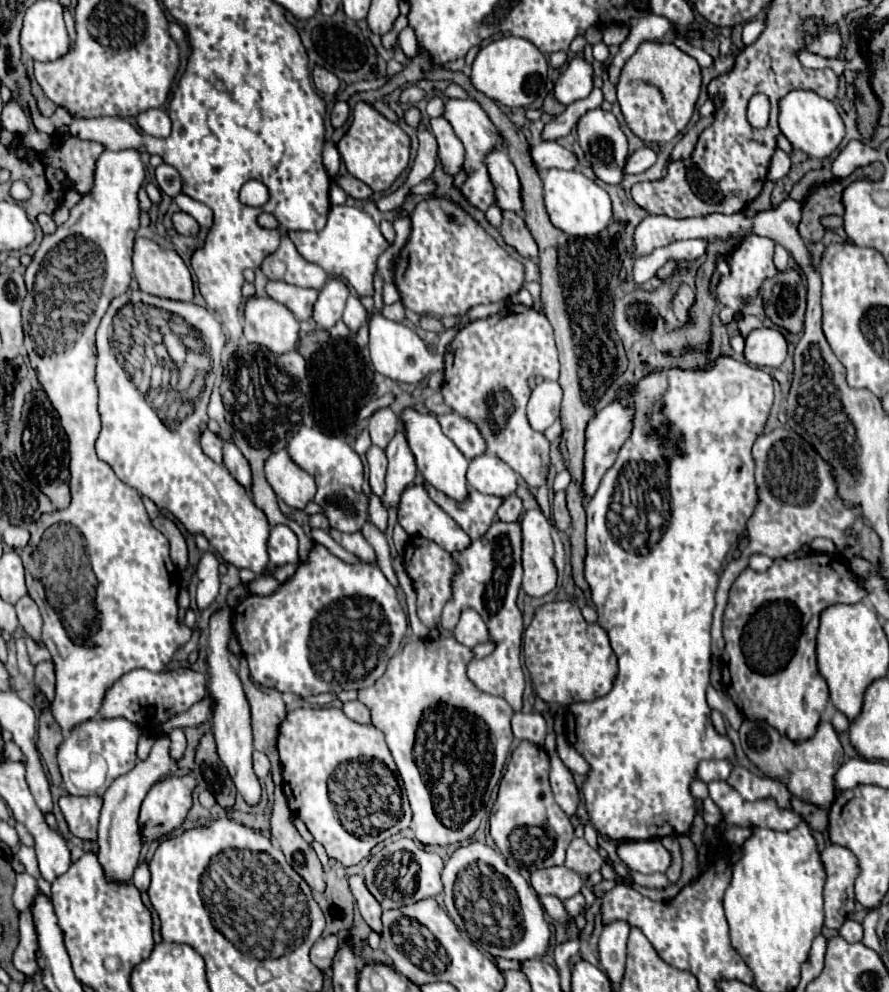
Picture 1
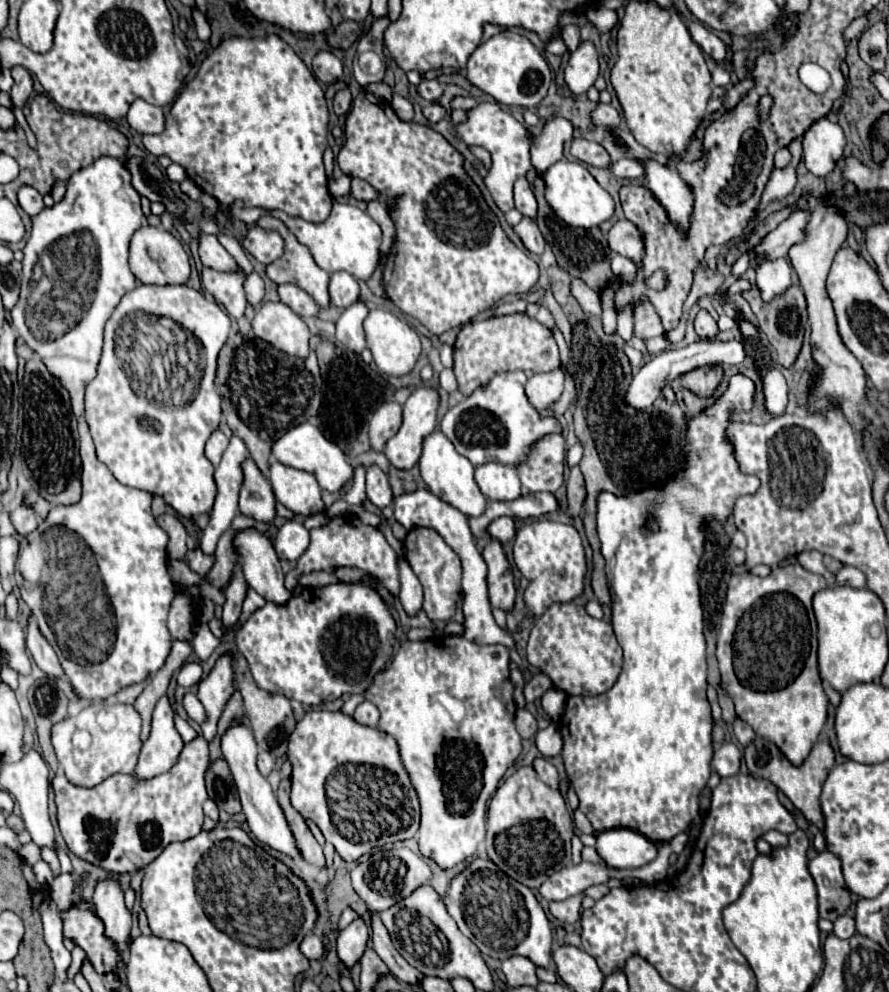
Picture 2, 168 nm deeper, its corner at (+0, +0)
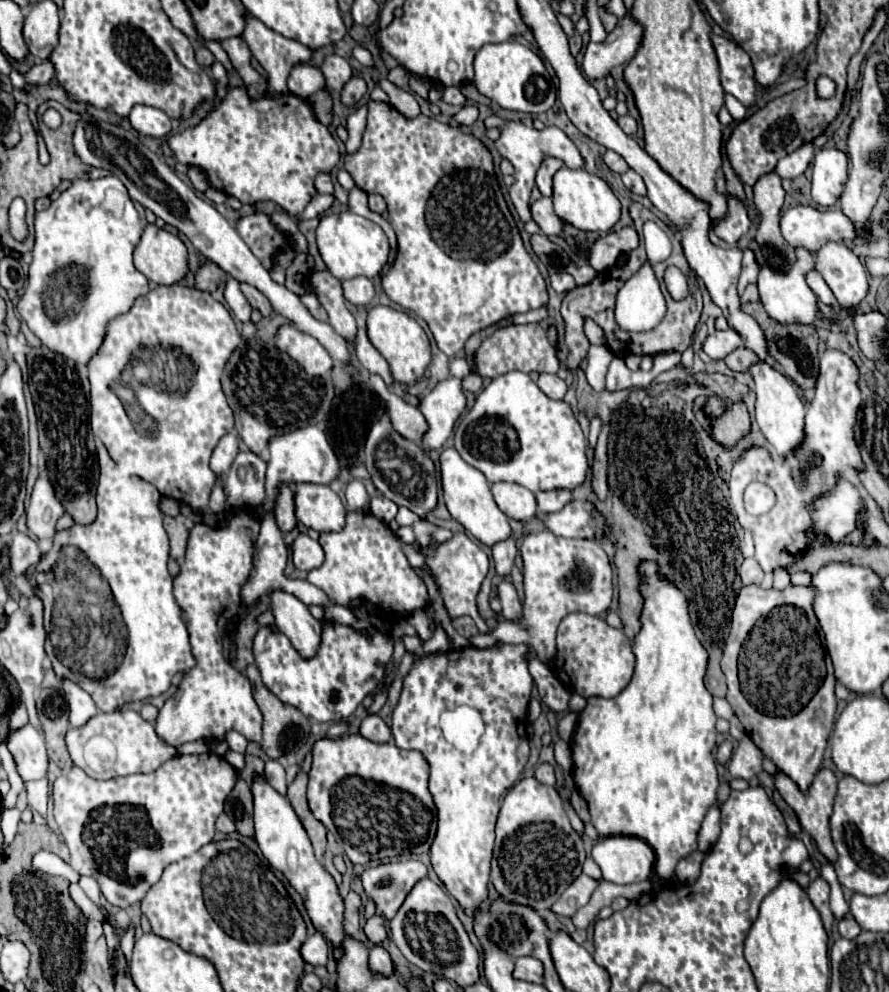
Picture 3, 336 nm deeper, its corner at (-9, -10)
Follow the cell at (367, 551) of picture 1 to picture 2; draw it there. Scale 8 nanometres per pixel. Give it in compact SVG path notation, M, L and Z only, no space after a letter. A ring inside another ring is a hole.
M348 513L348 515L342 515L342 517L334 517L326 525L310 531L310 547L298 559L298 567L286 575L284 585L286 585L288 591L294 591L294 583L298 581L296 579L298 575L308 573L308 571L316 571L316 569L332 571L332 567L346 565L346 567L358 567L366 573L376 575L392 595L398 595L400 581L397 562L398 555L388 541L384 539L384 535L376 527L364 525L358 519L358 515Z

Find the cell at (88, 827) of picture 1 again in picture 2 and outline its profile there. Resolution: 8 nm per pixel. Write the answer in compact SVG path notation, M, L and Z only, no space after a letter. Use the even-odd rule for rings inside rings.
M196 737L194 741L186 743L178 763L162 775L156 775L148 781L136 781L134 775L112 775L108 777L104 783L92 787L92 789L82 789L72 785L62 771L56 773L56 777L52 779L52 787L54 787L54 795L56 795L56 809L58 809L58 827L60 833L68 845L68 849L106 869L112 875L122 875L122 873L136 873L138 869L146 867L150 861L154 861L162 849L168 843L174 841L186 841L194 835L198 835L202 831L202 803L204 799L208 799L206 793L206 785L204 785L204 773L208 767L210 759L208 759L208 743L204 737Z

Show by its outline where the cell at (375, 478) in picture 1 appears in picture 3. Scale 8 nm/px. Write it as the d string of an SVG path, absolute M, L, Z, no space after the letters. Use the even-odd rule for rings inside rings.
M375 495L375 497L371 497L369 509L371 509L371 513L373 513L377 519L381 519L383 523L389 523L389 521L395 519L399 507L397 507L393 501L389 501L387 497L383 497L383 495Z

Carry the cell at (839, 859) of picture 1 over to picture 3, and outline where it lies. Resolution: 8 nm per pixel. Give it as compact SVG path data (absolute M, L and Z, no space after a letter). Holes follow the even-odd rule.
M817 877L815 881L811 881L811 885L807 887L807 895L811 899L811 903L815 905L815 909L821 913L823 925L829 931L833 925L833 913L829 909L829 885L823 877Z

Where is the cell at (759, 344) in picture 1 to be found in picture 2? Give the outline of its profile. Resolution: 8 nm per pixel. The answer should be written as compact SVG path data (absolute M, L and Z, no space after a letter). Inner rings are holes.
M696 341L692 345L686 345L682 349L676 349L676 351L666 351L666 353L660 353L656 355L654 359L650 359L632 379L628 391L626 391L626 397L624 397L624 403L630 405L632 409L636 409L638 413L644 413L652 407L654 399L660 395L662 387L670 381L670 379L676 379L680 377L682 373L694 369L694 367L704 367L704 365L718 365L718 363L730 363L730 365L738 365L746 359L746 345L744 341Z

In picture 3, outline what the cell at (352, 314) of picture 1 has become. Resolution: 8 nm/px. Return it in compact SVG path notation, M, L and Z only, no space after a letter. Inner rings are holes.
M359 329L359 335L357 335L357 341L355 341L355 355L359 359L359 363L369 371L369 373L375 373L379 375L385 385L393 385L395 379L391 375L391 369L389 369L389 363L381 357L381 353L371 345L371 341L367 339L367 331L365 329Z

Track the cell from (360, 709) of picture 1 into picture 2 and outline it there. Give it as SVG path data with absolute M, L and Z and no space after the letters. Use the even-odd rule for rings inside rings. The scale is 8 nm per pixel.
M362 701L354 715L352 715L360 725L368 725L368 727L376 727L378 725L378 709L370 703L370 701Z

